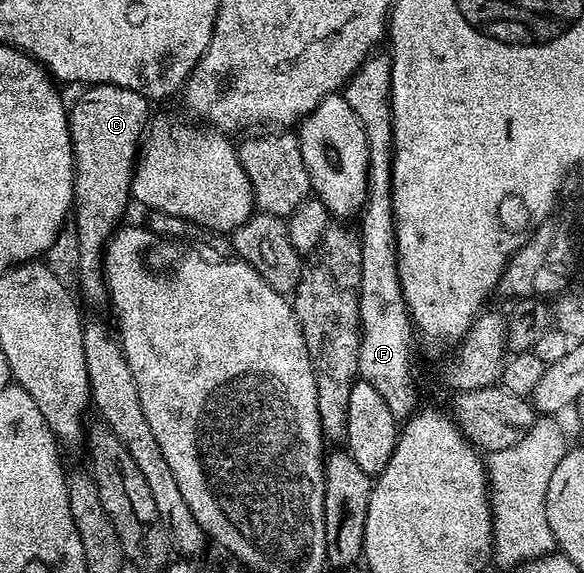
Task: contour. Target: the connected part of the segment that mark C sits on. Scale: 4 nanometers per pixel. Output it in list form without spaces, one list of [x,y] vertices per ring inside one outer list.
[[[92,84],[78,96],[75,104],[68,108],[70,117],[70,137],[74,155],[74,203],[72,205],[72,224],[78,227],[78,284],[82,287],[81,299],[90,304],[106,304],[108,293],[106,278],[102,274],[102,257],[106,243],[123,223],[122,215],[126,207],[132,204],[130,183],[134,177],[134,165],[138,158],[144,133],[151,119],[151,101],[136,90],[128,90],[115,84]]]

